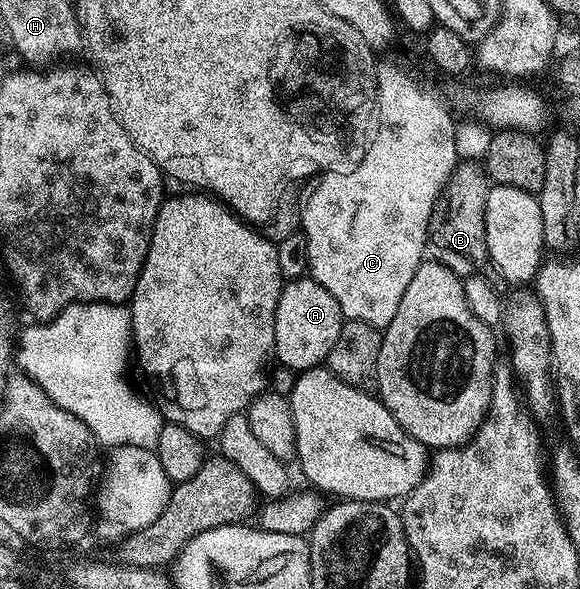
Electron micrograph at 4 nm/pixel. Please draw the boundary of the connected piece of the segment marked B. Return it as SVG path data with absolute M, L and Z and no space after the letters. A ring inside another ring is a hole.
M458 162L449 174L449 181L443 188L443 198L435 214L429 219L427 243L431 248L432 258L462 277L474 274L489 257L485 210L490 186L491 180L480 162Z

